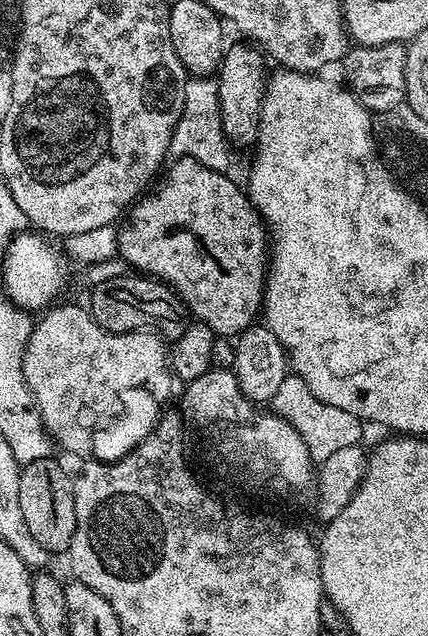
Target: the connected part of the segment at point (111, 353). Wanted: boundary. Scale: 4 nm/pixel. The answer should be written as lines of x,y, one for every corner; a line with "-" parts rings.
61,304
51,307
43,315
47,316
35,323
26,343
24,378
32,390
46,431
50,433
55,445
74,456
89,457
93,446
94,428
122,391
143,388
152,394
155,400
165,402
174,392
176,377
174,369
170,367
167,341
157,332
109,332
90,317
89,311
83,305
81,308
78,304

